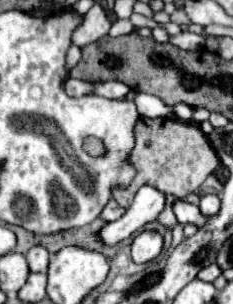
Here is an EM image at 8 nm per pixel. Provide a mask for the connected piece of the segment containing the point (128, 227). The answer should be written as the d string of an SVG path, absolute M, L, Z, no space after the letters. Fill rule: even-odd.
M141 186L127 212L119 220L105 224L99 230L99 236L109 246L119 244L121 240L139 232L149 222L155 222L163 208L165 208L165 194L159 188Z

